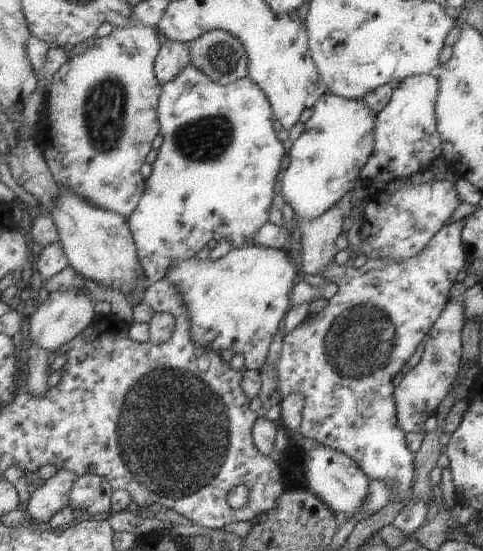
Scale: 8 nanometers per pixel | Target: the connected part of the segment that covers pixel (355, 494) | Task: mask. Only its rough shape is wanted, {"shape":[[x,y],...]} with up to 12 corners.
{"shape":[[345,452],[304,453],[306,488],[341,518],[358,513],[371,480]]}

